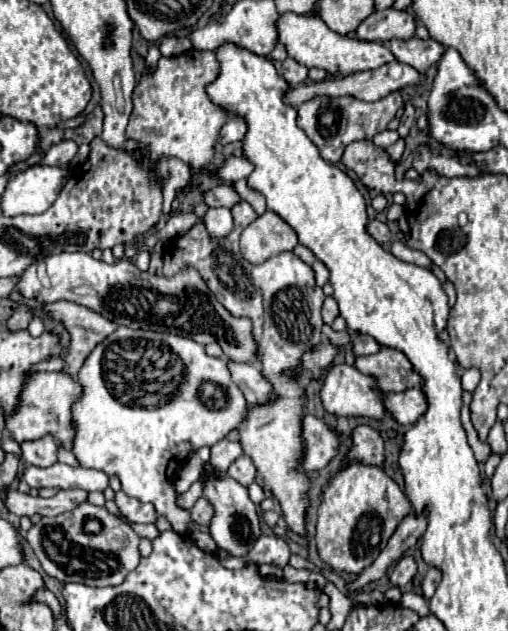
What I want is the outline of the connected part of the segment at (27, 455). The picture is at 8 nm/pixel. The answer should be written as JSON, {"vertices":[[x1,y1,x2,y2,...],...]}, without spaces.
{"vertices":[[44,435,36,441,24,441,22,443,22,459,28,465,36,467,48,467,56,463,56,441,52,435]]}

